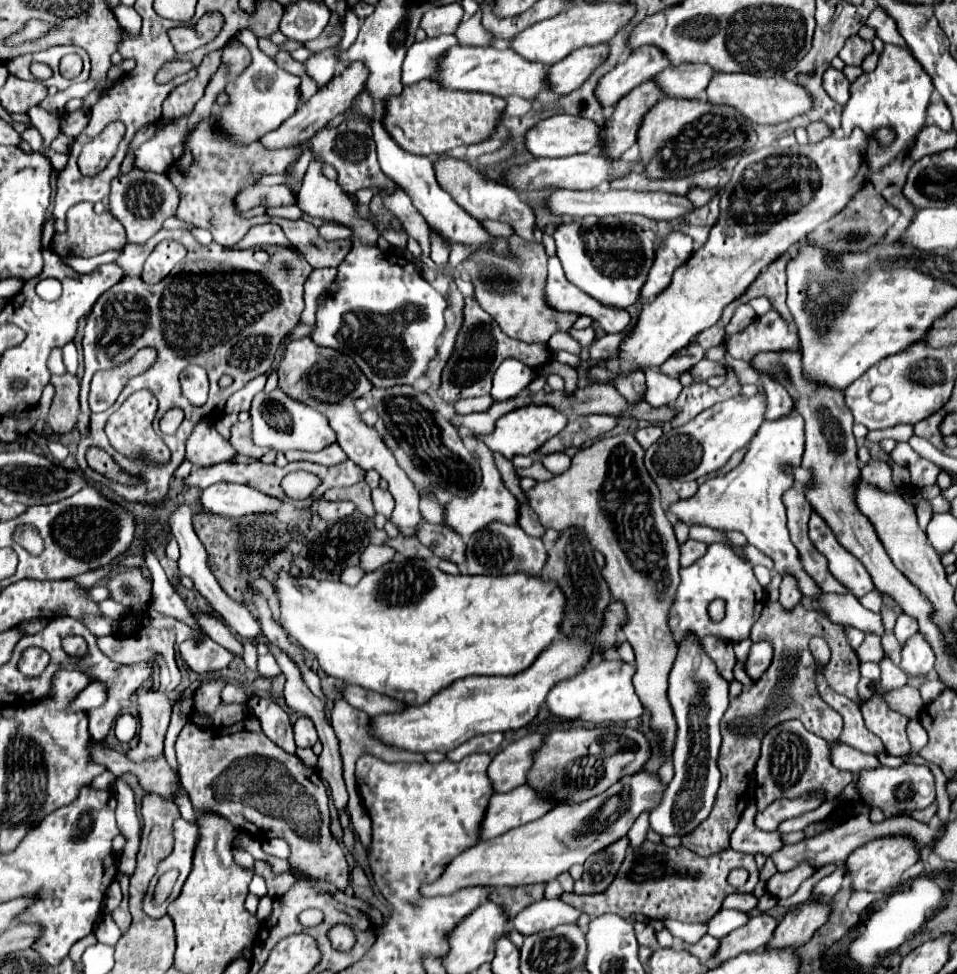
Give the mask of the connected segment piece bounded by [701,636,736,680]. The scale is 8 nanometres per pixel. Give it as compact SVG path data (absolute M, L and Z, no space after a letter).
M707 636L707 638L703 638L701 646L711 656L711 660L717 664L721 676L725 680L731 680L733 678L733 666L736 663L733 642L723 640L723 638L715 638L715 636Z

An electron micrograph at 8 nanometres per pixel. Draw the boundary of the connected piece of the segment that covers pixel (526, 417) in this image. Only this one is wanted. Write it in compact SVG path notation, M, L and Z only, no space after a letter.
M529 404L523 408L517 408L505 416L501 416L497 420L495 432L489 434L487 438L481 434L475 434L477 438L481 438L493 452L503 454L507 460L513 460L515 456L527 456L533 450L541 448L543 442L547 442L549 438L553 438L557 432L561 432L567 426L567 418L557 412L555 408L547 406L547 404Z

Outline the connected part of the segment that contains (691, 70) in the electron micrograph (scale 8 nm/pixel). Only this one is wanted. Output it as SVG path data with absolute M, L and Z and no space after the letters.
M681 64L677 66L667 66L667 70L661 70L655 74L655 82L659 90L663 90L665 96L673 98L695 98L699 92L703 92L713 76L713 70L705 64L689 66Z

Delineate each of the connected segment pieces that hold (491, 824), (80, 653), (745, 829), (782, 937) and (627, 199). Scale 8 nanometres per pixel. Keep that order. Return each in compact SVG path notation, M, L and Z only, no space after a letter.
M519 786L505 794L493 794L489 798L487 814L481 822L479 838L489 840L501 836L511 828L541 818L553 806L557 806L557 802L545 800L539 792L531 790L529 786Z
M68 636L63 640L63 649L73 657L83 657L87 654L87 642L80 636Z
M748 803L741 814L741 822L737 824L737 828L731 834L731 848L737 852L743 852L743 854L763 852L765 856L769 856L783 846L781 834L779 832L761 832L759 828L755 828L755 824L753 824L755 812L757 812L755 803Z
M805 902L795 910L787 912L783 922L777 926L767 948L799 948L807 944L815 930L827 922L829 906L821 902Z
M555 190L549 208L559 216L619 216L619 214L643 214L653 220L675 220L689 214L695 204L687 196L669 194L669 192L633 192L633 190L607 190L607 192L571 192Z

